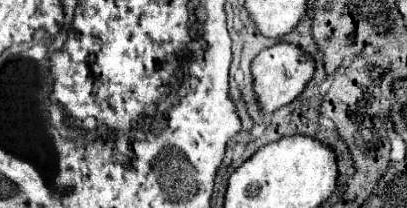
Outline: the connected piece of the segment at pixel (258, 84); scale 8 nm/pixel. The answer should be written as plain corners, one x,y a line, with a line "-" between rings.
275,44
273,48
267,48
255,56
251,62
251,74
253,74
253,92
257,106
261,108
263,114
271,114
279,110
281,106
293,102
307,82
313,76
313,66
315,62
297,46
293,44

